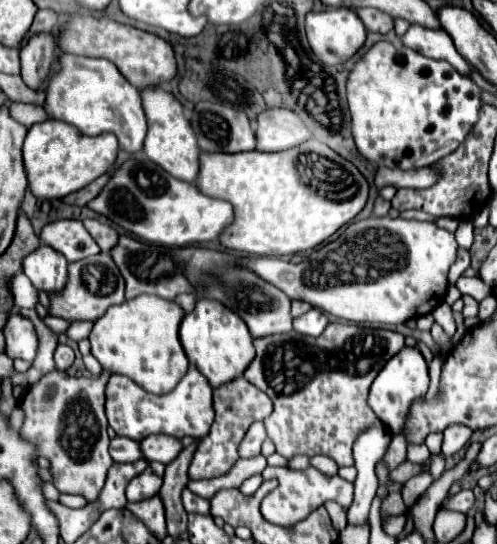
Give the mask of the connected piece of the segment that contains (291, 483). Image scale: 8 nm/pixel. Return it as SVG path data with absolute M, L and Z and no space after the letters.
M267 466L262 472L262 478L264 480L275 478L280 482L280 486L284 490L284 500L280 502L280 518L270 520L270 522L282 524L282 526L290 526L294 522L300 522L312 510L320 508L328 500L334 500L340 506L348 508L352 504L352 498L354 498L354 484L352 482L346 482L340 476L326 476L316 468L308 468L308 470L300 470L298 472L298 470L290 470L289 467Z

